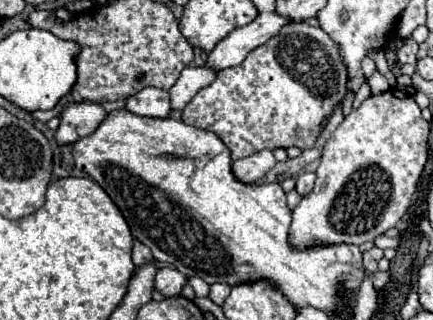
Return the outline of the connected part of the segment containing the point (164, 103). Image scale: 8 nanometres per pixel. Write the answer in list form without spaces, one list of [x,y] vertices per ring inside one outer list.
[[[144,87],[136,95],[128,97],[126,109],[142,117],[168,117],[168,113],[172,111],[168,93],[156,87]]]

